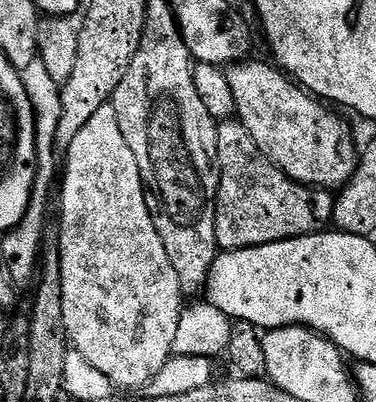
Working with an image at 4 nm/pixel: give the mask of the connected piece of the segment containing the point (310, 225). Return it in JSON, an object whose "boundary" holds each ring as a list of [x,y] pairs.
{"boundary":[[[221,130],[220,192],[216,198],[216,246],[221,252],[317,234],[333,222],[333,208],[331,190],[293,182],[260,154],[247,131]]]}

